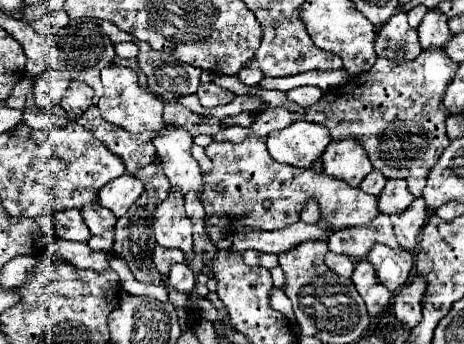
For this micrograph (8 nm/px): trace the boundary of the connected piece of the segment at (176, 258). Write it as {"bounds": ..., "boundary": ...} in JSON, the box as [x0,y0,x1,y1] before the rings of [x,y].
{"bounds":[154,245,184,275],"boundary":[[[160,245],[154,247],[154,265],[162,275],[168,275],[174,263],[184,263],[184,251],[180,249],[162,249]]]}

